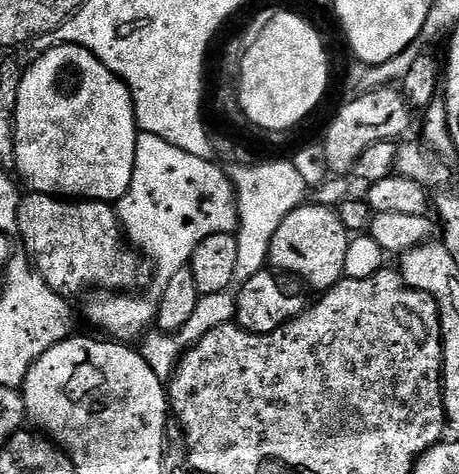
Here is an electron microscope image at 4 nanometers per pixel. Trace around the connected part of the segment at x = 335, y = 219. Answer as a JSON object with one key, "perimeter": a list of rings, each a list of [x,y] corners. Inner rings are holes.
{"perimeter":[[[320,204],[309,205],[298,206],[286,216],[283,224],[279,224],[271,240],[268,265],[282,275],[289,274],[285,276],[300,280],[306,287],[314,286],[317,292],[324,292],[345,277],[351,231],[345,227],[336,209]]]}

